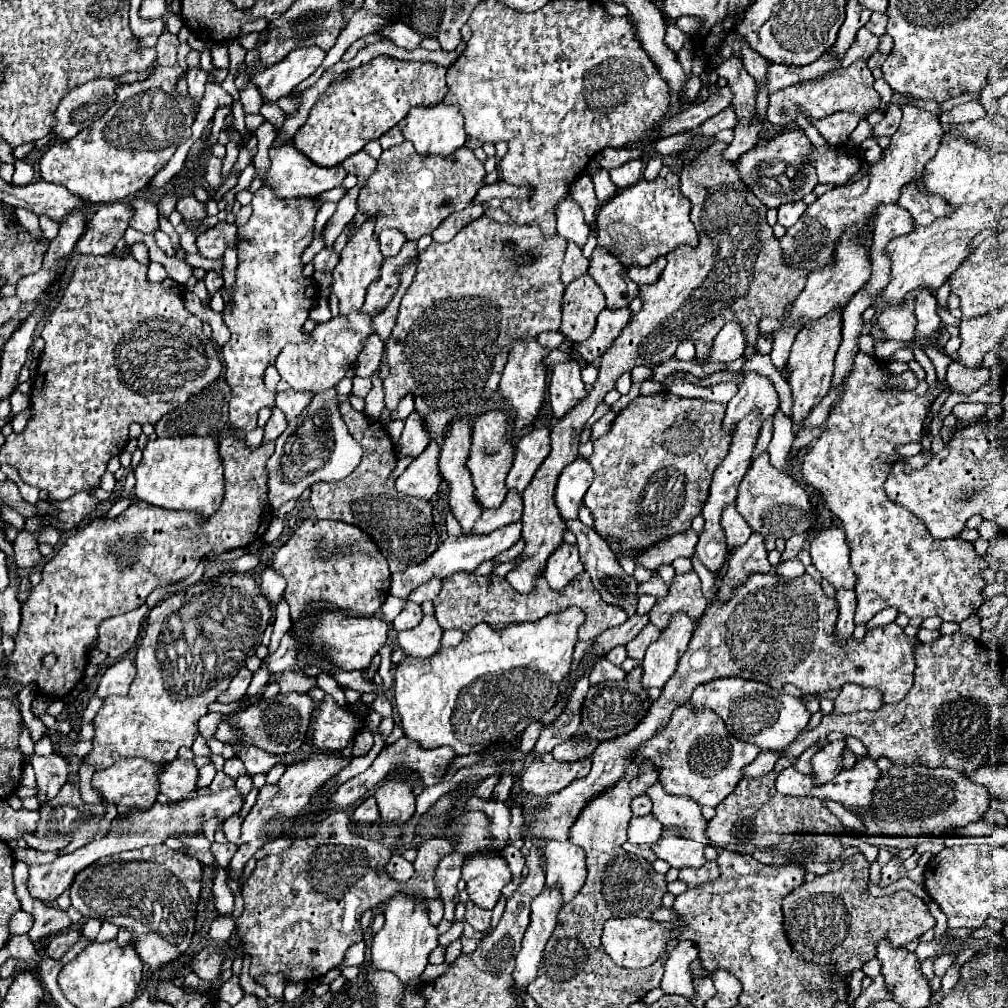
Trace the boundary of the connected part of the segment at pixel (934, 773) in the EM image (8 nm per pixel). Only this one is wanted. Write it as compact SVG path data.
M895 765L889 769L889 773L883 773L883 777L877 783L875 789L875 817L865 817L867 835L947 835L949 829L963 827L967 823L979 821L991 807L991 799L987 789L983 785L975 785L971 779L967 779L963 773L947 767L939 769L923 769L923 765L911 765L903 769L903 765Z

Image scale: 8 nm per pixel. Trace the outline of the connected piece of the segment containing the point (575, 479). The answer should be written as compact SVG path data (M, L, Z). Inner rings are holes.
M577 459L563 469L555 489L555 503L563 519L577 519L583 495L593 479L593 469L585 459Z

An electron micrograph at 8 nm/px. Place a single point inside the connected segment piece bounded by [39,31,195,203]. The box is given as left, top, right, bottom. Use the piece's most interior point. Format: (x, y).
(124, 150)

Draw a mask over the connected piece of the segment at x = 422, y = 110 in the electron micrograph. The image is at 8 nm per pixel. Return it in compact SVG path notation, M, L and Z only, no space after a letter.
M437 103L431 107L413 107L407 117L405 117L405 125L401 127L403 135L407 141L413 143L413 147L417 149L417 153L421 155L443 155L449 157L453 151L457 151L459 147L465 145L465 129L463 129L463 117L459 113L459 109L455 109L455 105L445 105L445 103Z

